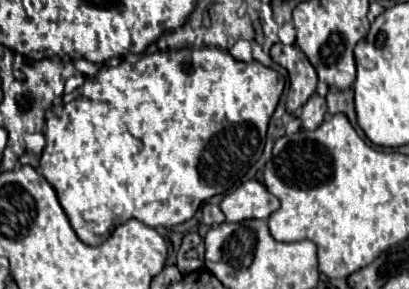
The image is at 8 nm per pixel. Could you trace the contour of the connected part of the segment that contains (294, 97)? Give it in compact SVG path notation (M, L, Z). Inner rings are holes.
M274 43L272 49L270 49L270 55L278 65L286 67L286 71L290 75L290 91L288 91L286 111L288 113L298 113L300 107L316 91L316 83L318 83L316 71L310 65L308 57L296 45Z

